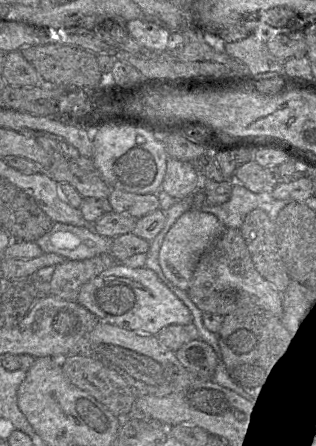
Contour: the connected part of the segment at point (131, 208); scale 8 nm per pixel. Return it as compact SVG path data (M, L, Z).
M111 189L107 198L113 212L128 214L137 219L159 209L157 194L135 194Z

